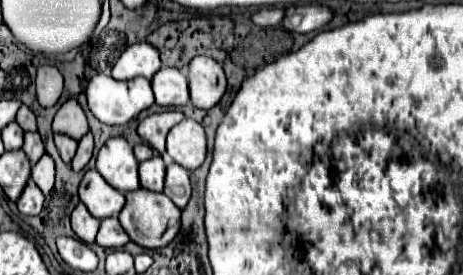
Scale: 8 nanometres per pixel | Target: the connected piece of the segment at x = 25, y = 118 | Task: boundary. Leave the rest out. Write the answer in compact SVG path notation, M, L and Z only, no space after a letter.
M22 105L22 107L18 109L16 123L18 123L24 131L36 131L36 117L34 117L34 113L32 113L26 105Z

